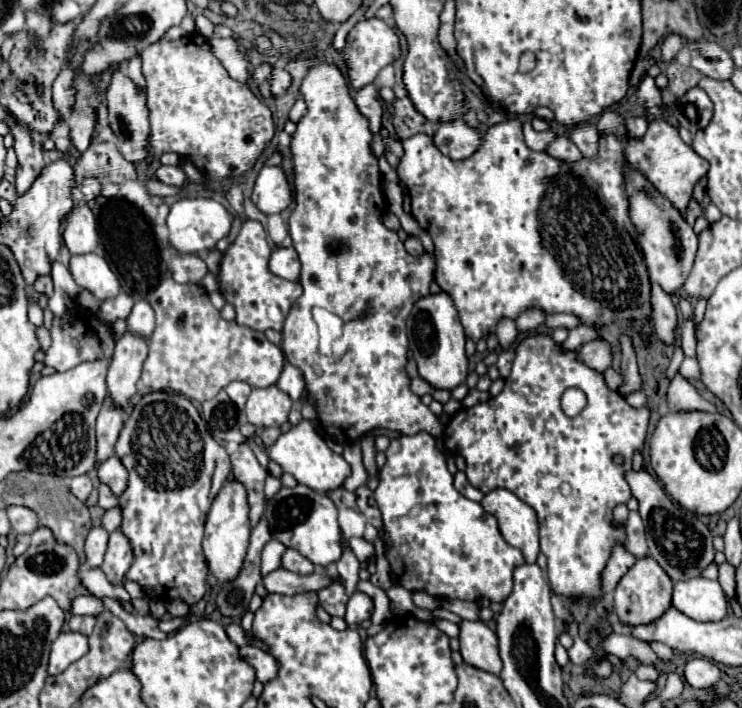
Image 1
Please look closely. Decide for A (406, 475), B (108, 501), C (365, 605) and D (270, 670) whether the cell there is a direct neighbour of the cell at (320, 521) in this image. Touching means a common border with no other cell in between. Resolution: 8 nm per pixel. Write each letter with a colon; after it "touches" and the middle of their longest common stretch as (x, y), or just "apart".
A: apart
B: apart
C: apart
D: apart

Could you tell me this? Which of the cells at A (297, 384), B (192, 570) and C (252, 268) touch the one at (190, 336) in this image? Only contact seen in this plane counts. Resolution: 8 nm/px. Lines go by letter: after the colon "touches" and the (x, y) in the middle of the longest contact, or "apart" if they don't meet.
A: touches (280, 372)
B: touches (177, 393)
C: touches (248, 327)

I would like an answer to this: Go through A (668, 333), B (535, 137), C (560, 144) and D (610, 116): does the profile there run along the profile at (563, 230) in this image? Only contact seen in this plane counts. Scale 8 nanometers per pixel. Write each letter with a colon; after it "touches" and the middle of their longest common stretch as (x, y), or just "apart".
A: touches (651, 309)
B: touches (525, 142)
C: touches (561, 159)
D: touches (615, 133)

